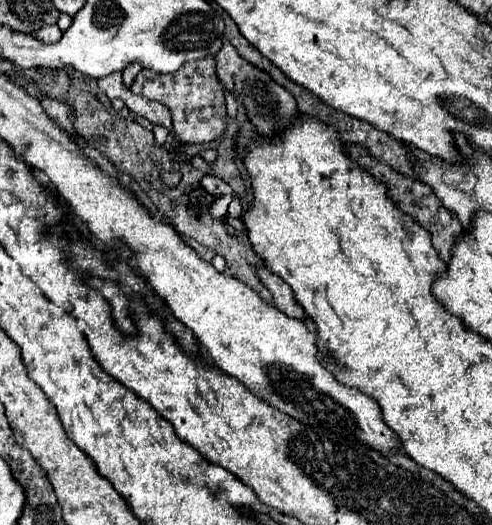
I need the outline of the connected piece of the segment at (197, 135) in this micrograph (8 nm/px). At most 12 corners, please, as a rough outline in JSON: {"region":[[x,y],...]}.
{"region":[[214,57],[142,69],[132,93],[170,109],[180,143],[226,129]]}

